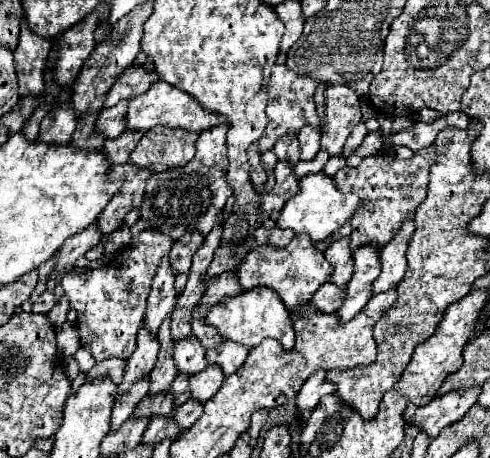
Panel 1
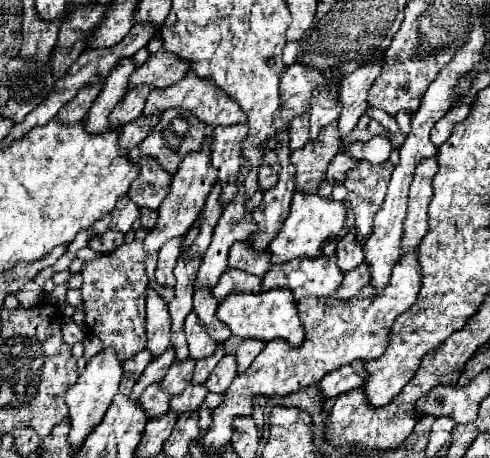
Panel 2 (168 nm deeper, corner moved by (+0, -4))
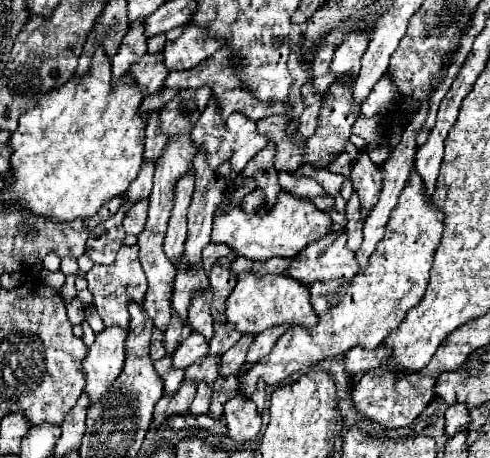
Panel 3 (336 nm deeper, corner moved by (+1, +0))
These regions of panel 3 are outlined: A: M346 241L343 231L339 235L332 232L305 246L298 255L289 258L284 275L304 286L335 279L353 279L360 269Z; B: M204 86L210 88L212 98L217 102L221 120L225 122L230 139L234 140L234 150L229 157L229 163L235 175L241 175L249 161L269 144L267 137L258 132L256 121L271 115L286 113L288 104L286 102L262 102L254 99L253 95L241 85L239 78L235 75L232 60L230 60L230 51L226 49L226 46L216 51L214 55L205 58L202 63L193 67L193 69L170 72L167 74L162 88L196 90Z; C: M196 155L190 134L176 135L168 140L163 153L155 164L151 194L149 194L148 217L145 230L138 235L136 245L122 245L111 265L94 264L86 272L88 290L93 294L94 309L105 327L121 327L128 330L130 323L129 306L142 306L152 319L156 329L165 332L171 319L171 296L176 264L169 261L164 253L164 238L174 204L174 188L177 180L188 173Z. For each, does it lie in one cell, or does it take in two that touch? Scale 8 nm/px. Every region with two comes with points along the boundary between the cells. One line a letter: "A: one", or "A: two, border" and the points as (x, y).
A: one
B: two, border (255, 121), (240, 112), (234, 112), (226, 122)
C: two, border (137, 245), (138, 261), (147, 282), (142, 306)

